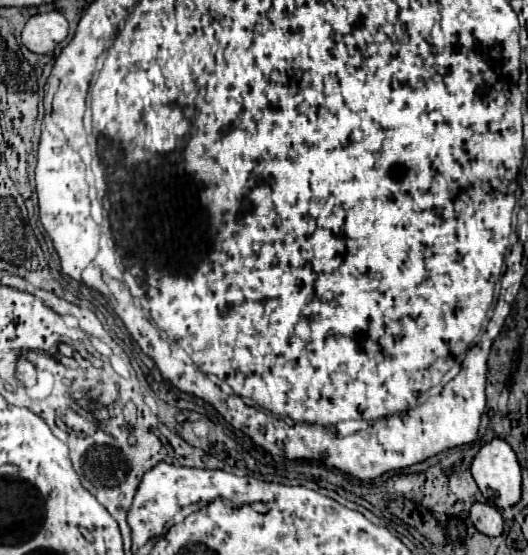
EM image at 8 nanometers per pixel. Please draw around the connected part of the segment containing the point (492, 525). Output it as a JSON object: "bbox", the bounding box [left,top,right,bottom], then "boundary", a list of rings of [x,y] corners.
{"bbox":[470,503,504,537],"boundary":[[[476,503],[470,509],[470,521],[474,523],[474,527],[488,535],[488,537],[498,537],[504,529],[504,519],[498,513],[498,509],[490,503]]]}

